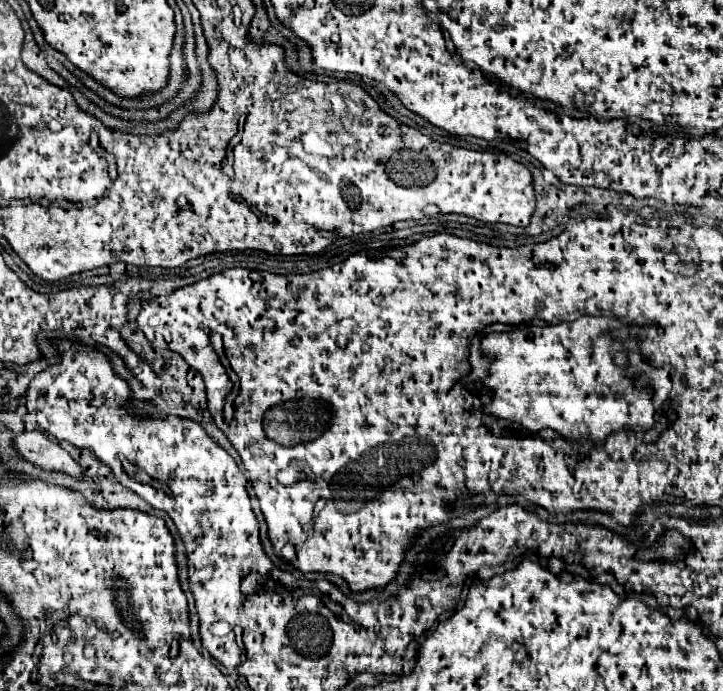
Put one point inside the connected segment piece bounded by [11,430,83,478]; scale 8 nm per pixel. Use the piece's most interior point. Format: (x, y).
(33, 446)

